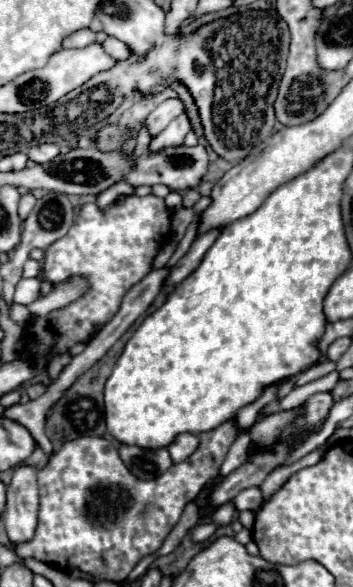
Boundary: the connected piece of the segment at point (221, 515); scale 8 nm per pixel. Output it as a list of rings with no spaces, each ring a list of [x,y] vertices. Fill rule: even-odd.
[[[232,500],[230,502],[226,502],[226,504],[222,504],[216,512],[214,512],[214,516],[212,516],[212,522],[214,524],[230,524],[230,520],[232,520],[232,516],[234,516],[234,504],[232,504]]]

